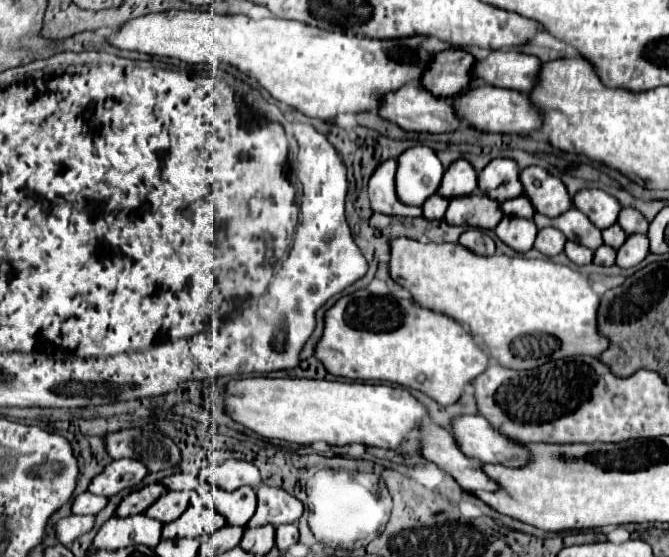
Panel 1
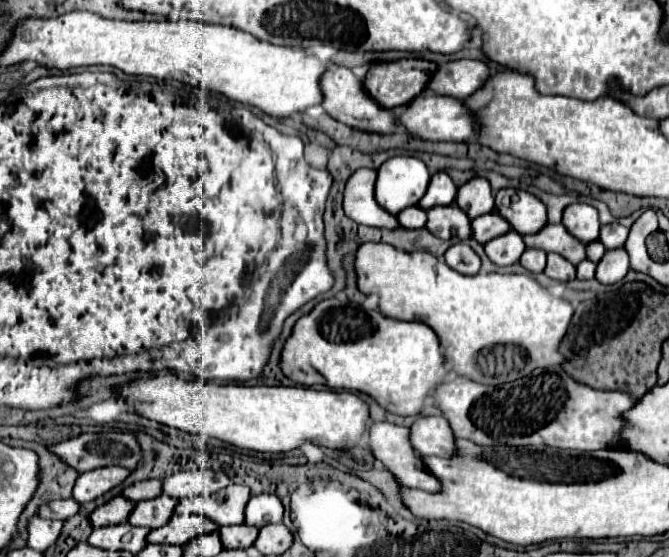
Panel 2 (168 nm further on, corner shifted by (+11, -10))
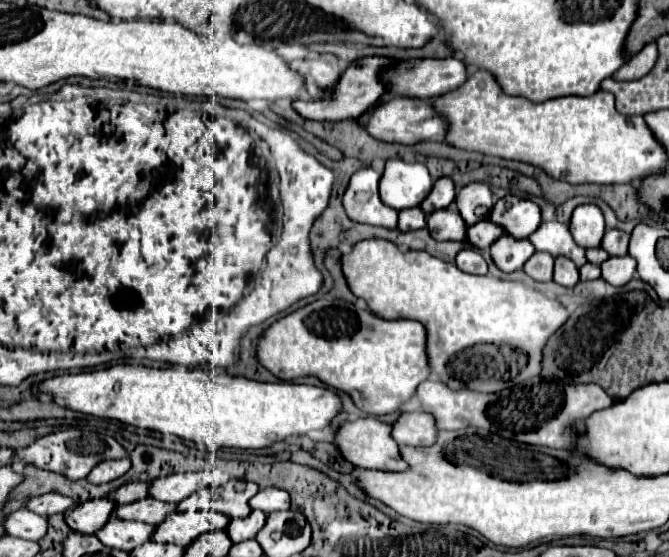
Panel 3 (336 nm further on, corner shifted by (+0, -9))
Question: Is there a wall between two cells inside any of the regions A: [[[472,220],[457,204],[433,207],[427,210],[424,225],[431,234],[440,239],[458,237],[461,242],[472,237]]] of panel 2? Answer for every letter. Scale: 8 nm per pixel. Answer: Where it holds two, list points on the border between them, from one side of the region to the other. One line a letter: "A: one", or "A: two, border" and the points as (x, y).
A: one

